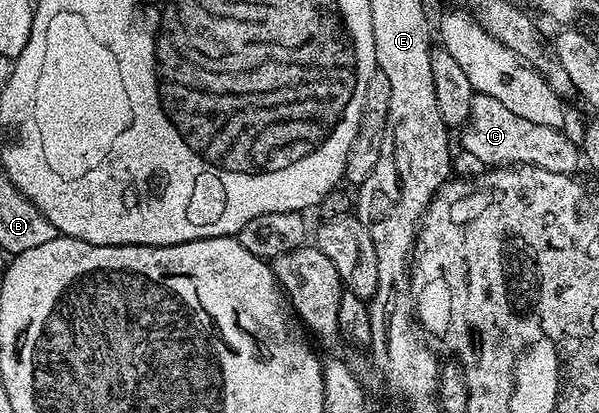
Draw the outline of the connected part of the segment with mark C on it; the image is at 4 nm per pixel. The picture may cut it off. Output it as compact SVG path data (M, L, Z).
M476 93L469 107L469 119L462 126L463 141L461 148L473 151L485 167L510 167L513 165L532 165L554 173L574 174L575 168L581 165L581 153L566 137L563 129L541 127L541 123L529 123L521 115L513 115L509 107L504 107L493 95Z

